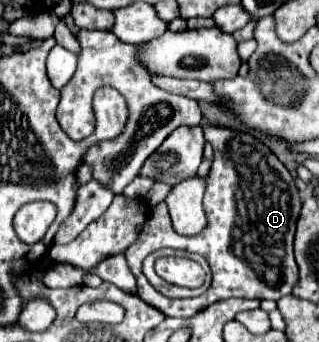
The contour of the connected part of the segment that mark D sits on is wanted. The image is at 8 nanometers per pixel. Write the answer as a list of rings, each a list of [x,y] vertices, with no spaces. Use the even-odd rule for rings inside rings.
[[[208,125],[204,127],[204,137],[214,147],[214,161],[204,193],[204,211],[208,217],[206,229],[196,237],[178,235],[172,227],[167,205],[162,201],[152,209],[136,243],[124,253],[138,283],[138,297],[152,307],[160,307],[168,317],[190,317],[228,297],[278,301],[280,297],[290,295],[298,281],[292,239],[302,199],[292,175],[262,141],[248,133]],[[167,247],[197,253],[208,261],[212,269],[212,285],[206,293],[200,297],[171,299],[148,282],[142,273],[142,261],[146,255]]]

